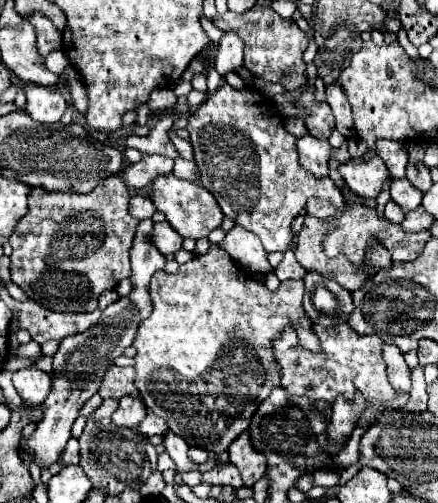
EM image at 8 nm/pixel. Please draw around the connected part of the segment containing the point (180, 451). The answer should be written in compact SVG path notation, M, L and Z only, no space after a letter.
M169 431L169 433L165 435L163 445L167 447L169 457L175 461L179 473L187 473L187 471L195 471L195 469L197 469L197 465L195 465L195 463L189 459L189 455L187 455L187 441L185 441L183 437L179 437L179 435L175 435L175 433Z

